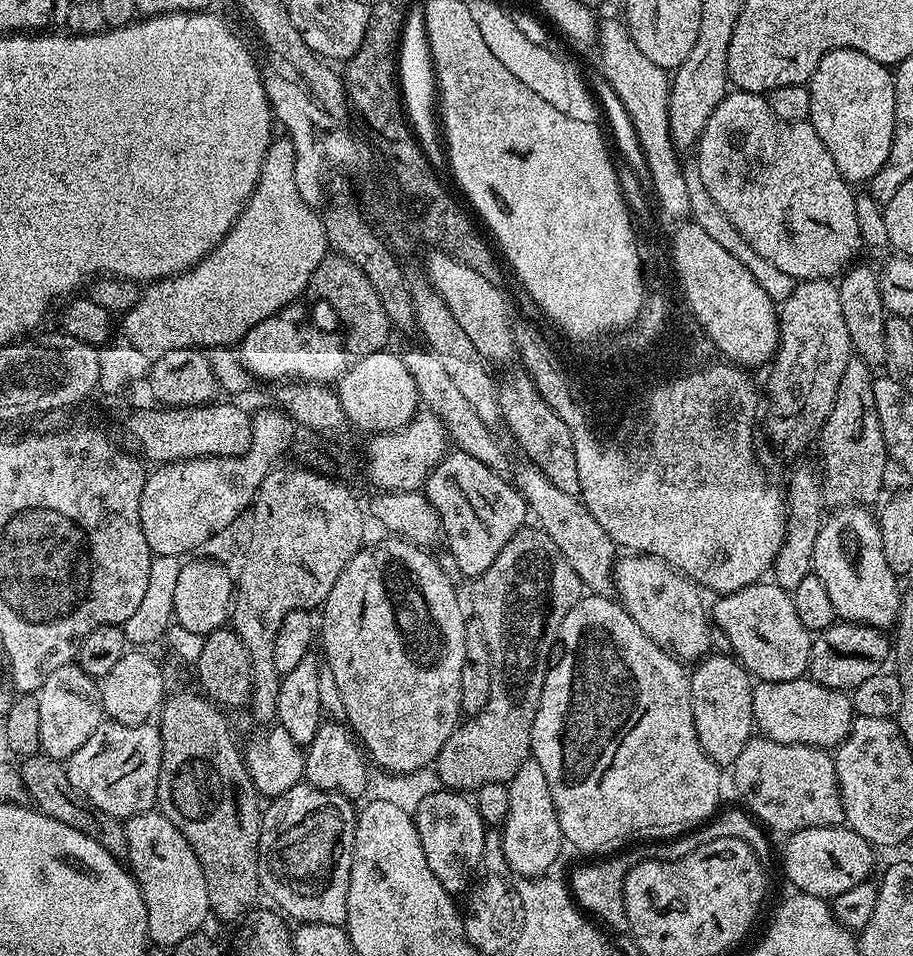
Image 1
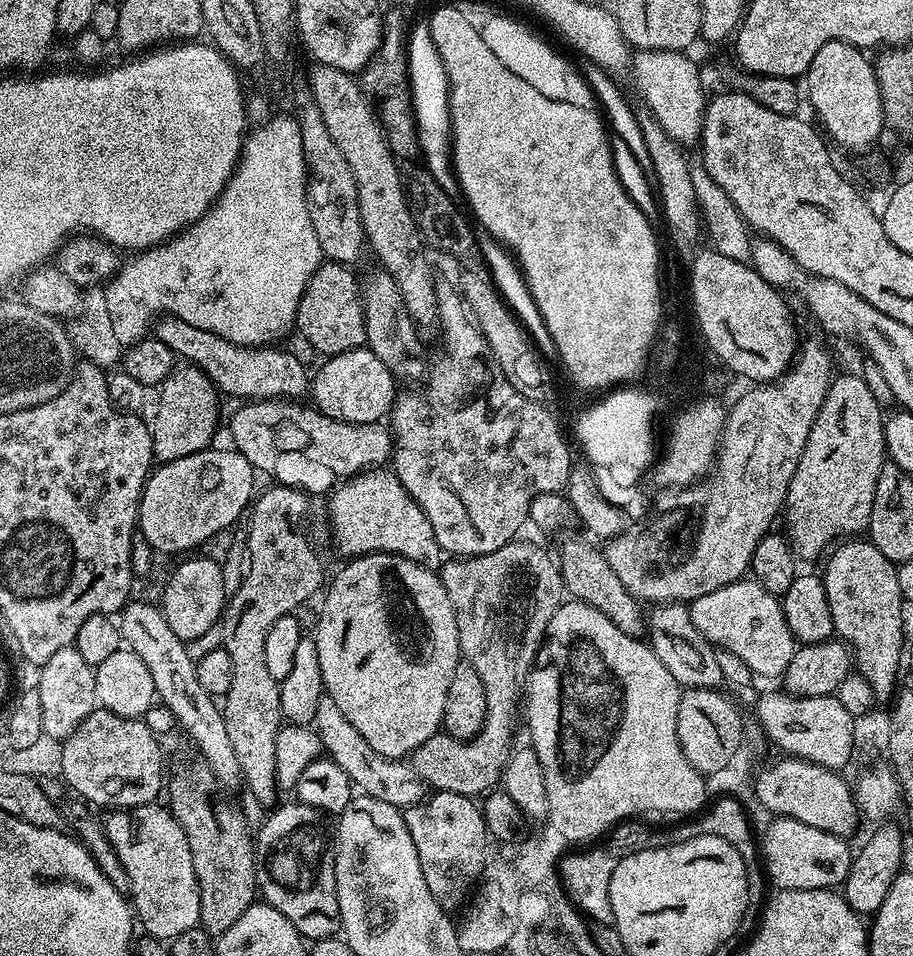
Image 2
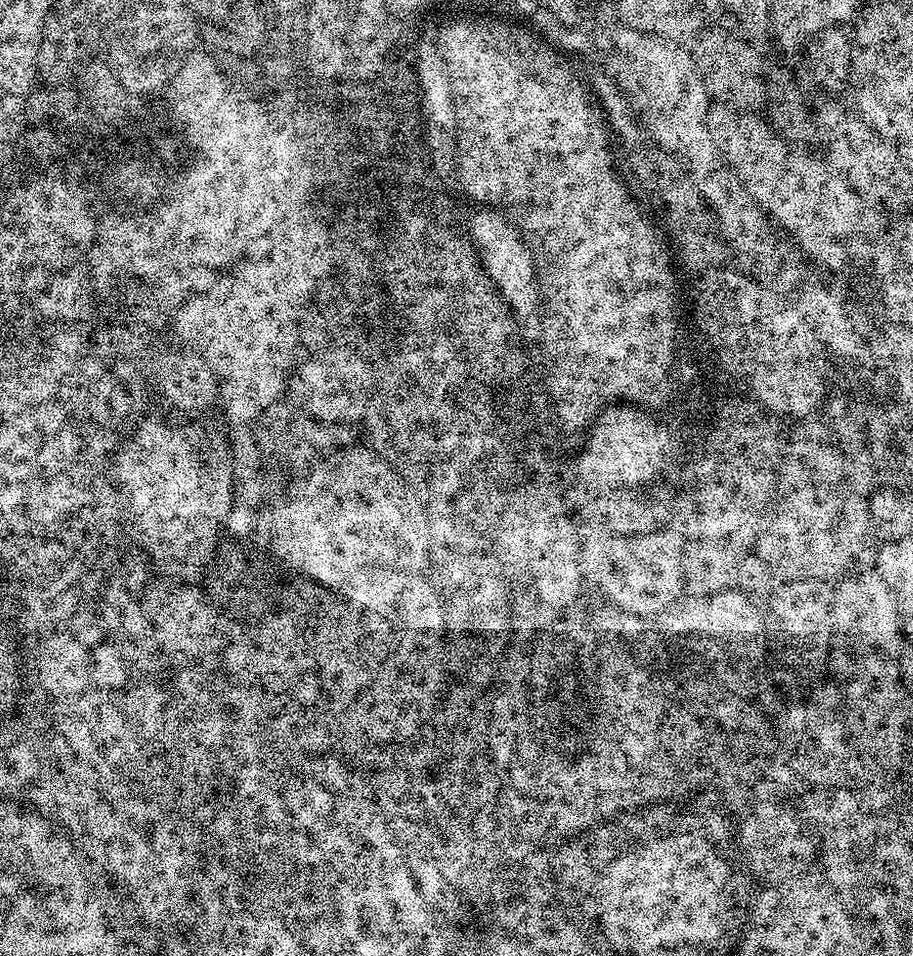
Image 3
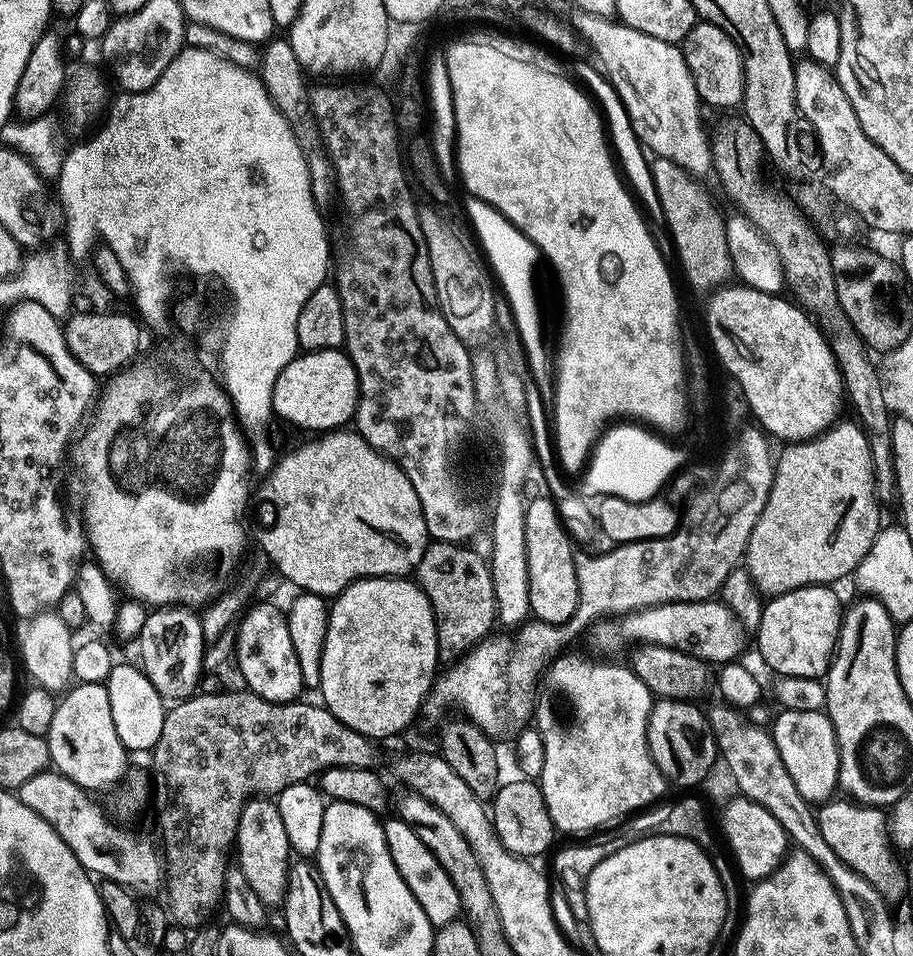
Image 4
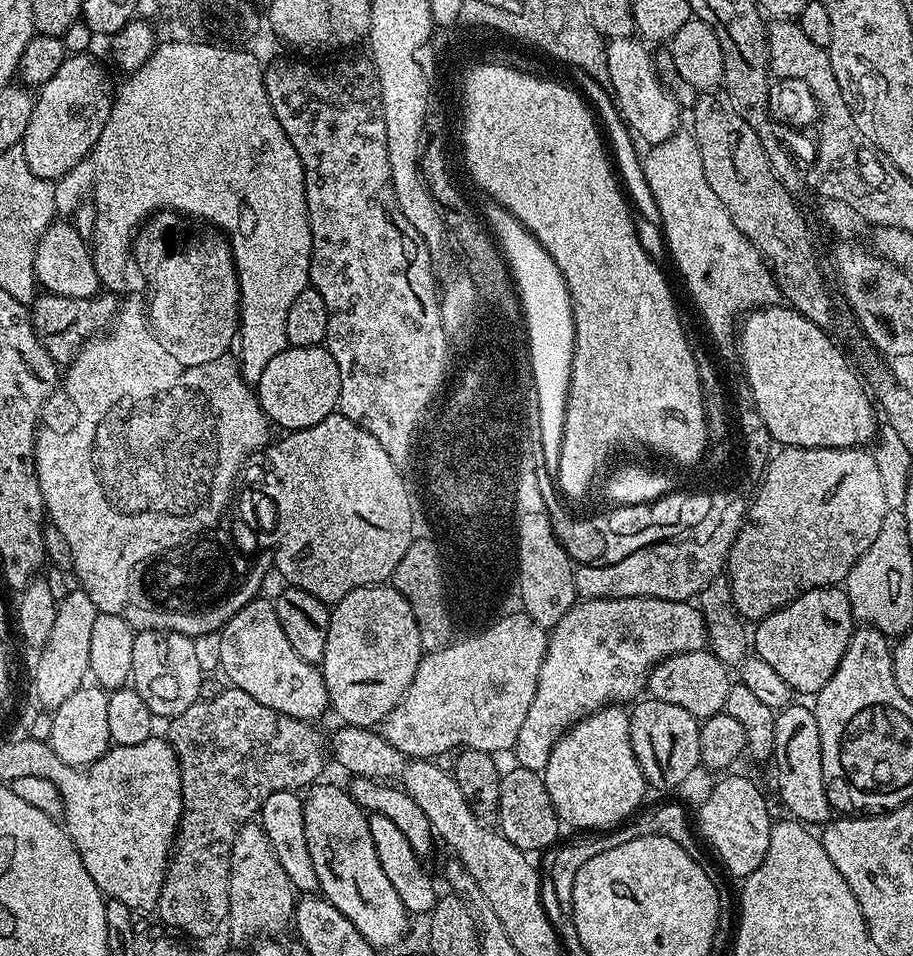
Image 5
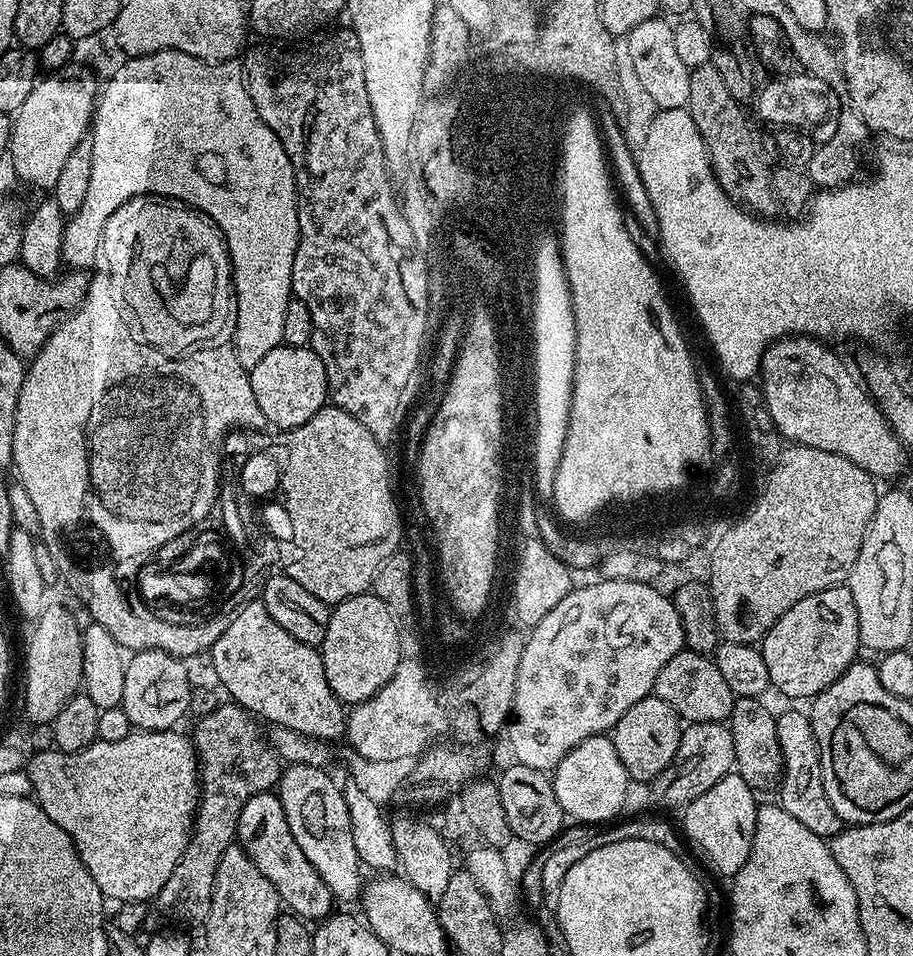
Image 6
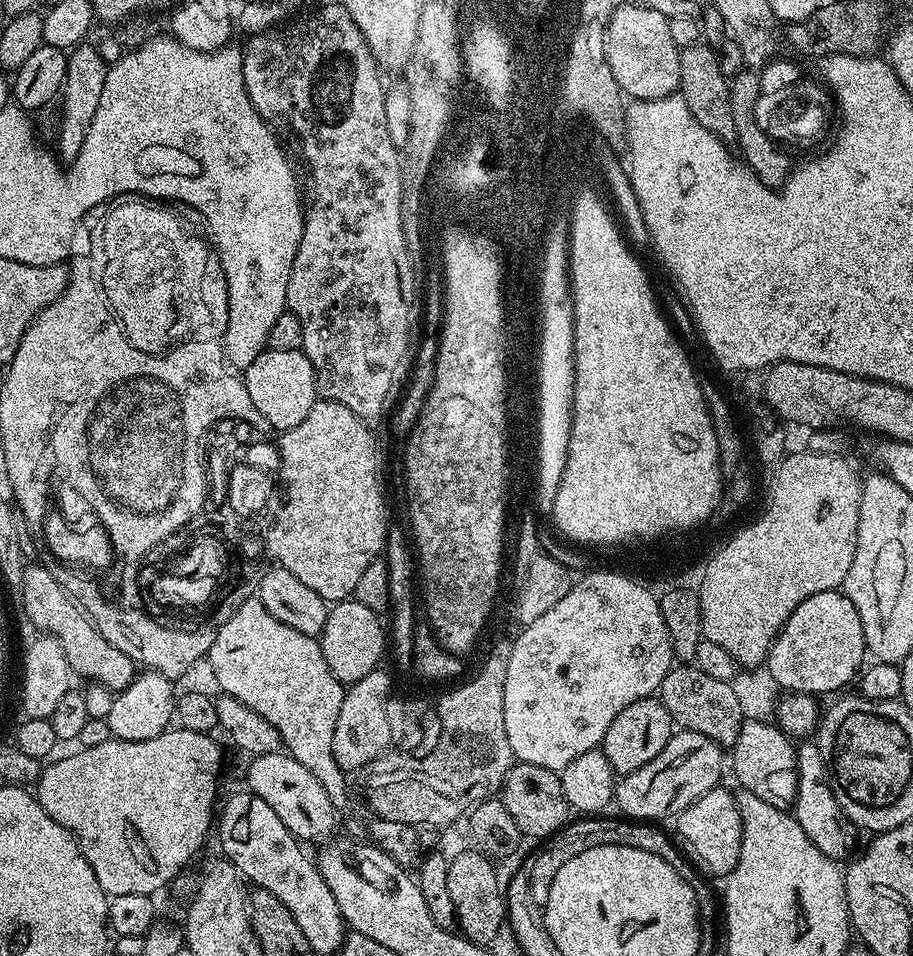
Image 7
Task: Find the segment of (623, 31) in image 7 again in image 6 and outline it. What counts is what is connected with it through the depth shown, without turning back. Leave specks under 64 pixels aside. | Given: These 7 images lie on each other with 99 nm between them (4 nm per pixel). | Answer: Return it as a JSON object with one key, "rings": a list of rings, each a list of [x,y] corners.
{"rings":[[[663,17],[647,19],[628,33],[628,56],[632,70],[643,92],[658,106],[659,111],[685,108],[690,98],[691,69],[682,62],[675,49],[674,26]]]}

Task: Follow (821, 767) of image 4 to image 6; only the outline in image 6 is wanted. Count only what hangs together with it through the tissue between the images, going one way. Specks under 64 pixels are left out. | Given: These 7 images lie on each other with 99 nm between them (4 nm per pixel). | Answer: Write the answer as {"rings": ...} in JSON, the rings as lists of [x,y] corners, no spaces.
{"rings":[[[807,711],[779,713],[776,716],[776,729],[778,730],[778,746],[784,763],[784,774],[778,781],[780,807],[786,810],[786,814],[798,818],[802,826],[814,830],[814,834],[825,838],[837,836],[842,830],[842,821],[834,810],[834,806],[830,806],[826,798],[824,779],[820,769],[820,751],[818,742],[814,738],[809,713]]]}

